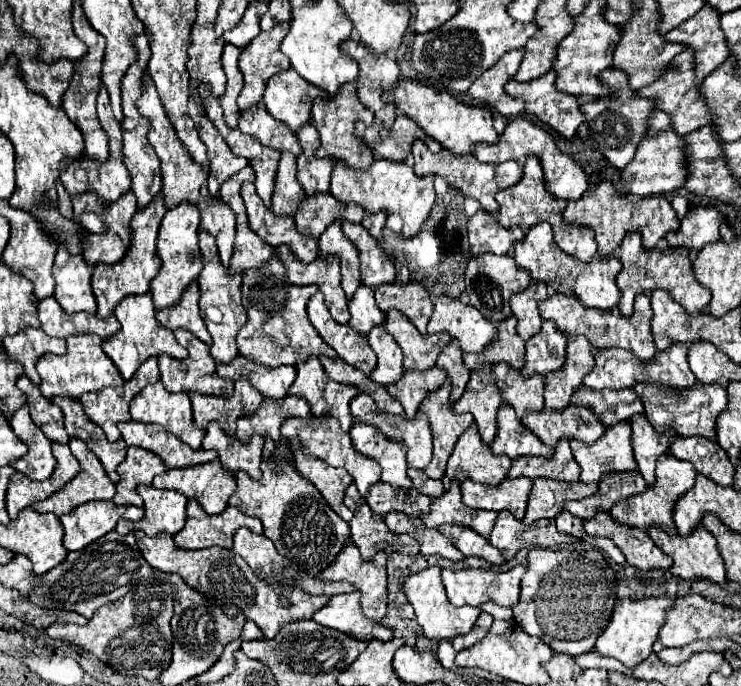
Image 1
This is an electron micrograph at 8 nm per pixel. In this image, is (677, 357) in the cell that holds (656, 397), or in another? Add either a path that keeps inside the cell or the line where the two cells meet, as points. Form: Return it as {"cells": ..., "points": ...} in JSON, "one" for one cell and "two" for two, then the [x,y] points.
{"cells":"two","points":[[634,388],[635,383],[648,384],[648,386],[663,386],[666,390],[682,393],[683,391],[690,390],[698,382]]}

